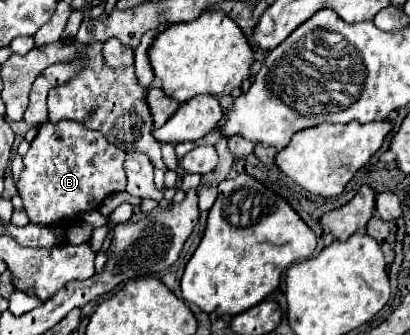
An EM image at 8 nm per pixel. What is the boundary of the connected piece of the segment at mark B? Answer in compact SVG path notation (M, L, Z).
M72 121L44 123L30 143L30 151L24 157L24 171L18 181L18 191L30 223L54 225L74 221L72 217L100 207L106 195L126 189L122 163L124 151L108 143L98 131L84 129L80 123Z

